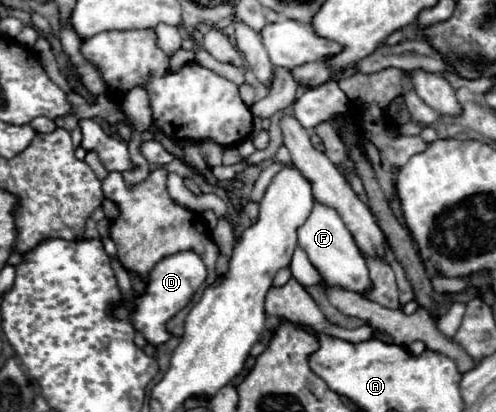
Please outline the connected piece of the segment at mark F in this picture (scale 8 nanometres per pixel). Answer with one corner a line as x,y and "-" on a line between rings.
315,202
315,208
307,222
299,228
299,246
305,250
311,264
319,270
325,284
337,286
343,290
351,290
357,294
367,294
373,290
373,282
369,278
369,268
365,262
365,256
359,252
357,244
353,242
353,236
345,228
343,220
333,208
327,208
319,202

